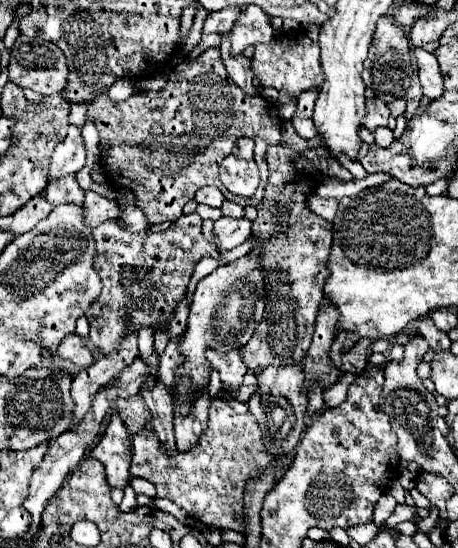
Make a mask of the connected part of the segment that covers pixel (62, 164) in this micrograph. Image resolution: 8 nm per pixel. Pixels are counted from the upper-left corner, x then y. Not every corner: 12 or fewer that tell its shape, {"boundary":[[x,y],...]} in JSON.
{"boundary":[[70,126],[52,154],[48,178],[86,162],[82,128]]}

